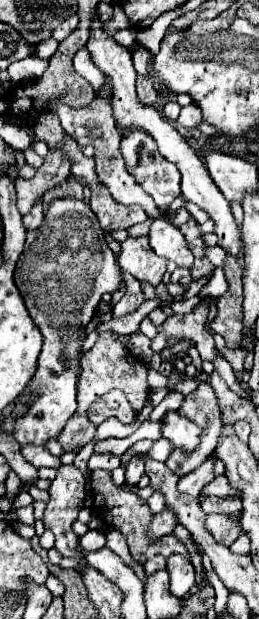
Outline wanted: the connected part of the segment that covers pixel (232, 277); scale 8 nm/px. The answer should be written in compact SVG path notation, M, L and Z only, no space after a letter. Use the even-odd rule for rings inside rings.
M226 253L224 273L228 291L220 297L218 317L212 329L224 337L228 349L238 349L242 343L242 267L230 253Z

